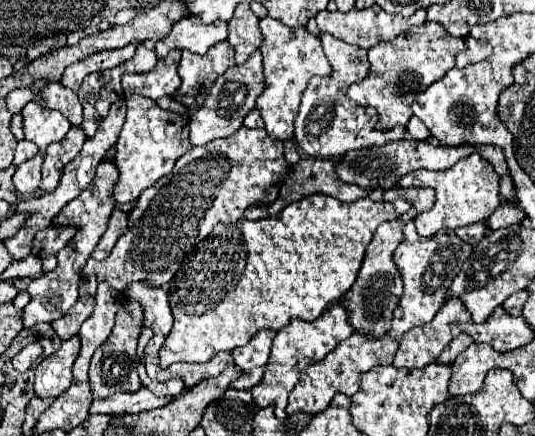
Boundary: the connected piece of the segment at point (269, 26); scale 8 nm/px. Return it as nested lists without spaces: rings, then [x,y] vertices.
[[[264,18],[260,20],[260,32],[262,32],[262,56],[264,56],[264,78],[266,78],[266,88],[256,100],[256,108],[260,110],[264,118],[264,128],[274,136],[276,140],[286,140],[292,138],[294,132],[294,118],[298,114],[300,98],[302,92],[312,76],[328,76],[330,74],[330,64],[324,56],[322,44],[316,36],[308,34],[306,30],[292,30],[280,24],[274,18]]]

